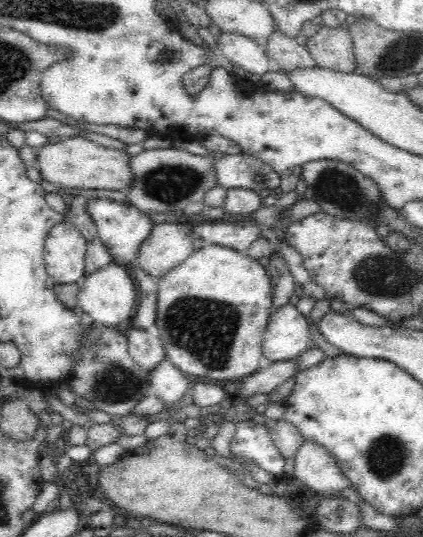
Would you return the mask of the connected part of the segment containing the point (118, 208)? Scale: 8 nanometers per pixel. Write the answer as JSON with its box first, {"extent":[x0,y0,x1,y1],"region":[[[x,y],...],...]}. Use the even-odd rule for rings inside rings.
{"extent":[84,198,155,267],"region":[[[90,198],[86,201],[84,211],[91,215],[98,230],[98,239],[109,251],[113,263],[125,267],[126,265],[131,266],[137,261],[139,247],[155,223],[152,215],[141,212],[127,202],[119,203],[105,198]]]}

